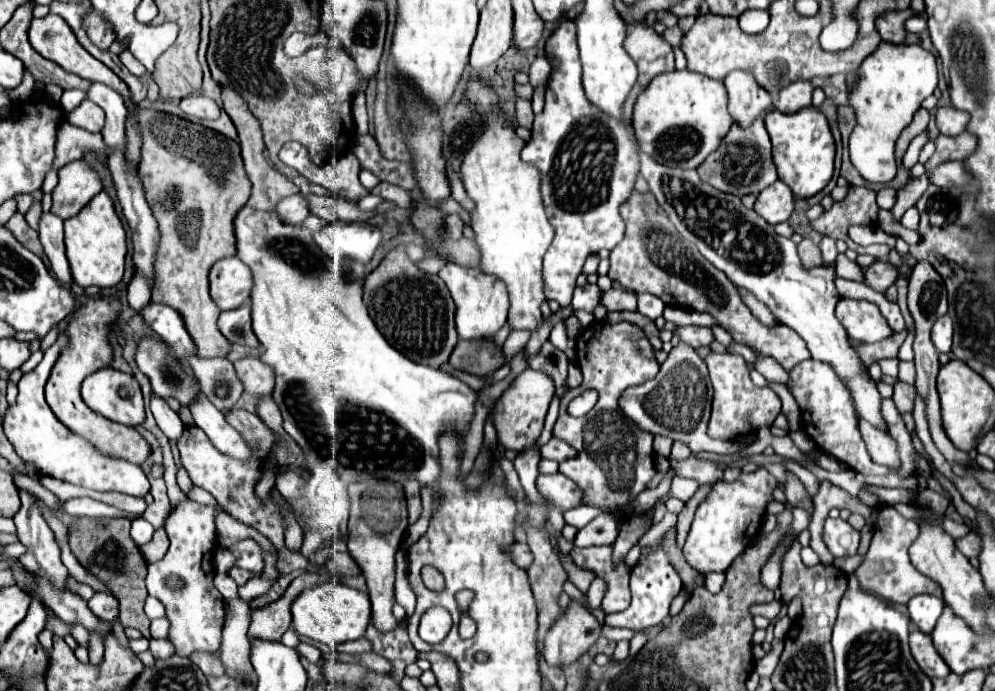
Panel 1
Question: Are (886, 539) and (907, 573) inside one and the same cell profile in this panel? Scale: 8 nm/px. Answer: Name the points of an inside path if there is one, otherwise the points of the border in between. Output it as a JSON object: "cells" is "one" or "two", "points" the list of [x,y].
{"cells":"one","points":[[896,555]]}

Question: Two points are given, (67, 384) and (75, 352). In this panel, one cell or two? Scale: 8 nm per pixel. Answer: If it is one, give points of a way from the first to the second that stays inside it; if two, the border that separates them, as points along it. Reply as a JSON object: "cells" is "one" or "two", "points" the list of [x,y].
{"cells":"one","points":[[70,368]]}

